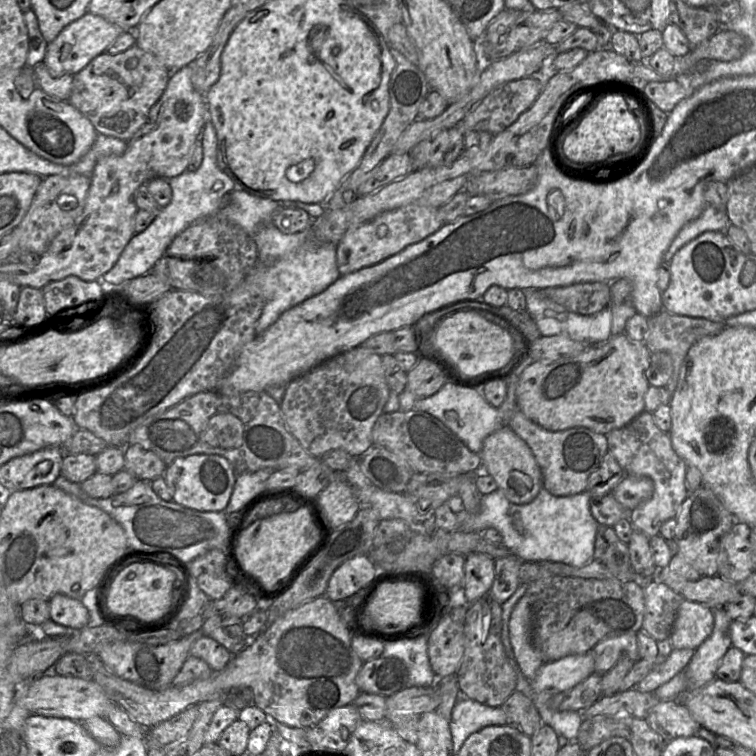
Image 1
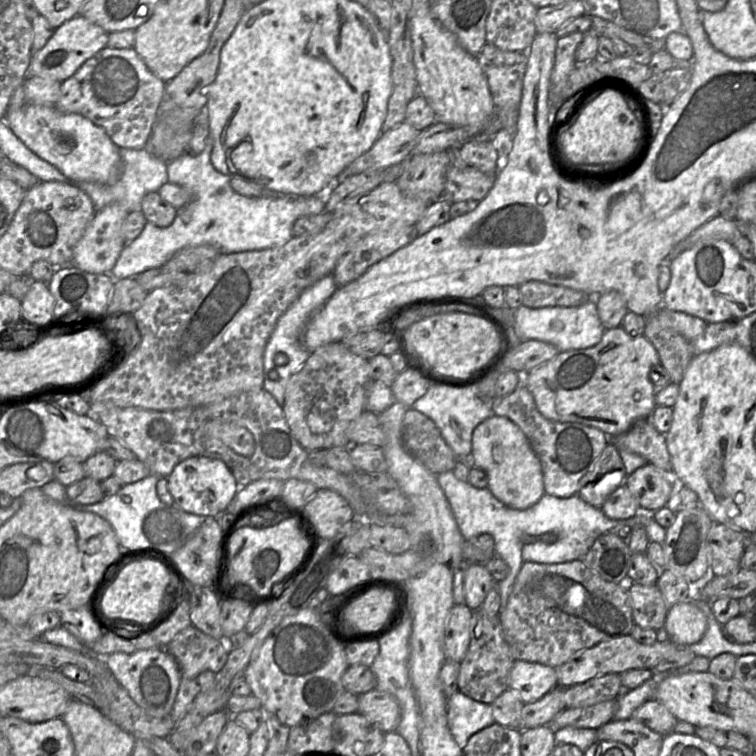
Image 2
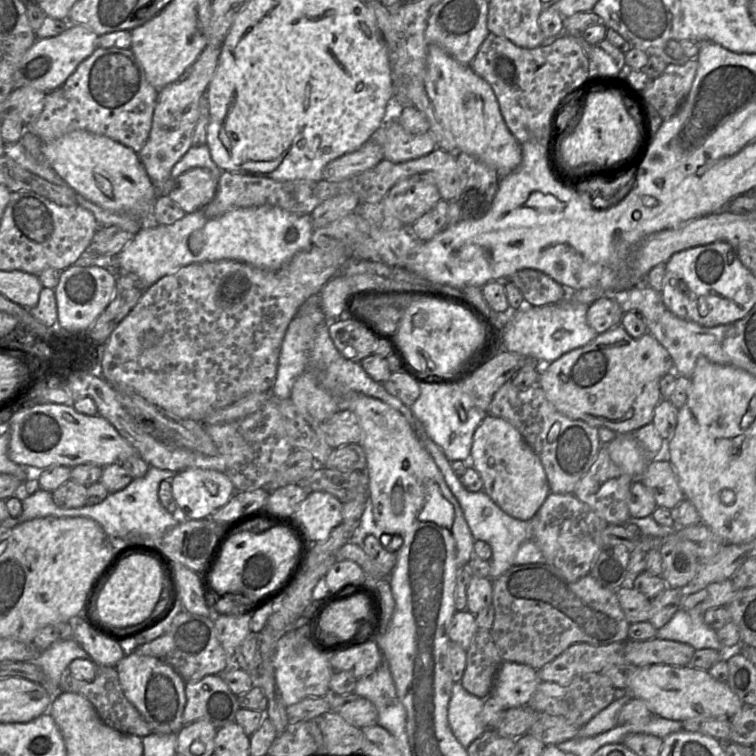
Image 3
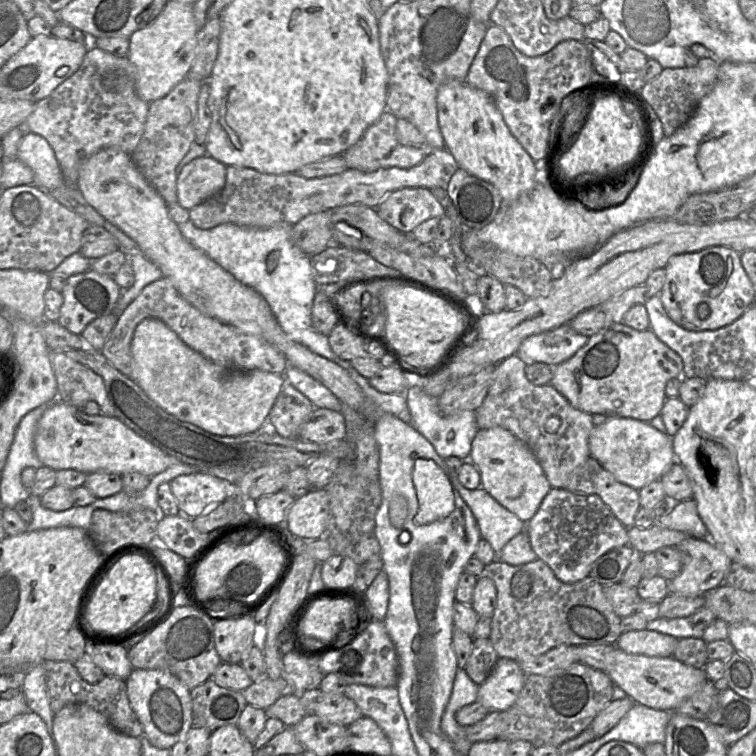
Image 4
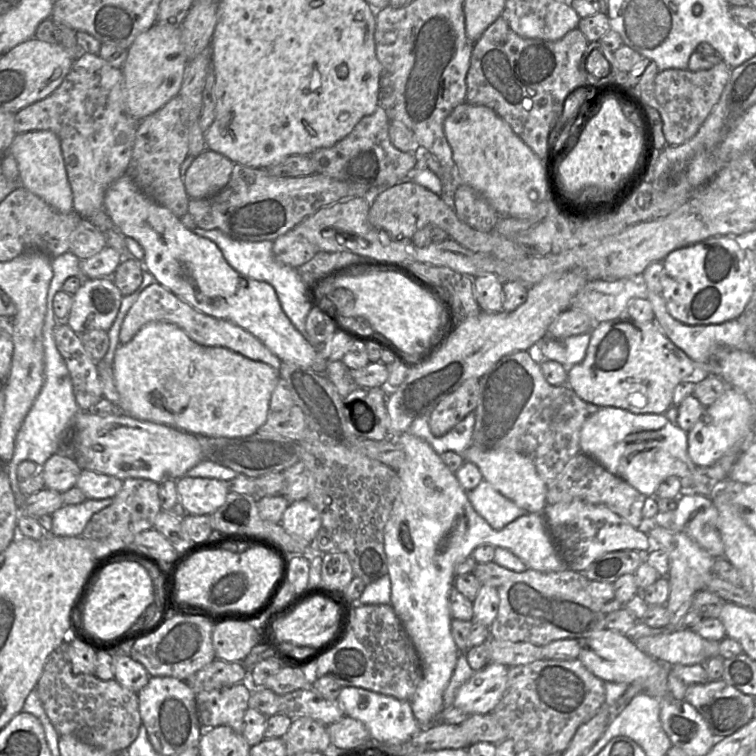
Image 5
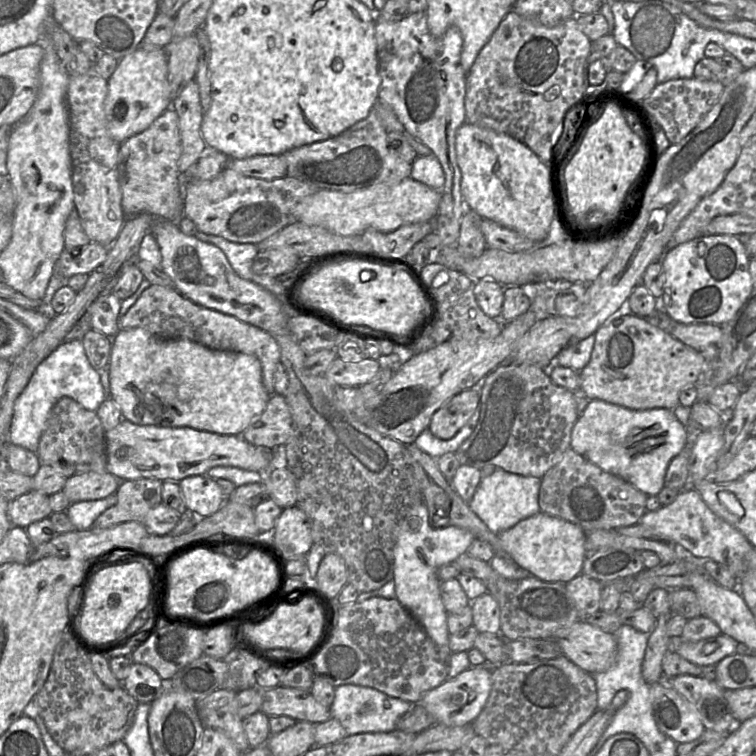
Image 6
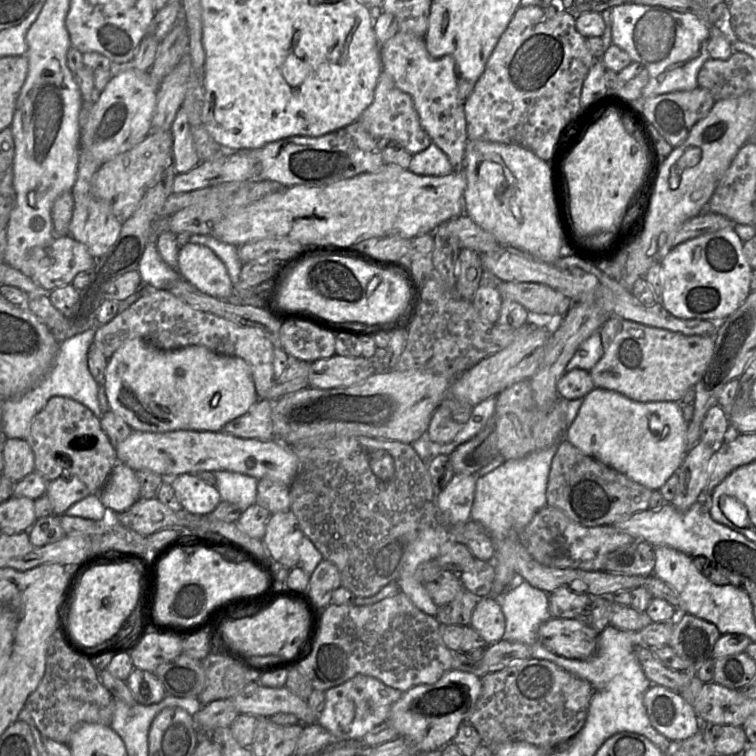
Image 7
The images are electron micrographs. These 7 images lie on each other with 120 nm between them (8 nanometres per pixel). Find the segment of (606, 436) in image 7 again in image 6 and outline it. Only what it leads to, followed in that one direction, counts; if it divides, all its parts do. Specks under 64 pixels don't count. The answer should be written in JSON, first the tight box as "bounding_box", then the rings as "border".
{"bounding_box":[571,399,689,496],"border":[[[600,399],[589,400],[586,408],[579,416],[578,420],[575,422],[572,433],[571,433],[571,448],[577,452],[578,454],[585,457],[587,460],[601,468],[602,470],[611,473],[615,476],[618,476],[625,481],[632,484],[634,487],[639,489],[640,491],[646,493],[648,496],[656,496],[664,487],[664,479],[667,468],[672,461],[685,447],[689,440],[689,429],[684,426],[679,419],[676,417],[672,409],[667,408],[653,408],[646,410],[632,410],[620,405],[612,404]]]}

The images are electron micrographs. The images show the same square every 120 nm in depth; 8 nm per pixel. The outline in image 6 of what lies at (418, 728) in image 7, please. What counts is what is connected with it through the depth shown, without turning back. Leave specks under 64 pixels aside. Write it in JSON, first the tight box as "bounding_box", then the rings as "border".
{"bounding_box":[418,664,494,726],"border":[[[488,664],[470,667],[425,693],[418,704],[435,718],[437,724],[444,726],[470,725],[480,714],[490,695],[493,669],[494,666]]]}

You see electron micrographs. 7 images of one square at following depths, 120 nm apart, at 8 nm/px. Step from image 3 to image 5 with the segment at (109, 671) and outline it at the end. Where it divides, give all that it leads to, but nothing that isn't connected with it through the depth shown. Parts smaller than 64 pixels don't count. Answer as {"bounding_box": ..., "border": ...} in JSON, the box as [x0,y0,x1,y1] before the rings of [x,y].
{"bounding_box":[36,642,142,753],"border":[[[62,642],[47,657],[36,690],[47,717],[60,736],[70,735],[111,753],[126,752],[138,736],[142,721],[137,693],[120,685],[115,679],[101,680],[93,674],[74,673],[68,656],[68,642]]]}

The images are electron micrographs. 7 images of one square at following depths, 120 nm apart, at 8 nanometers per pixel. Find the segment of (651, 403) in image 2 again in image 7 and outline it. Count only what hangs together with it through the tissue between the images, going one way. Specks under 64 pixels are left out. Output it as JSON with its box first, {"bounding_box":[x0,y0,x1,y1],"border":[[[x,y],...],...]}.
{"bounding_box":[589,316,714,402],"border":[[[610,316],[607,321],[602,325],[599,330],[601,335],[601,343],[603,347],[603,355],[598,363],[589,371],[595,388],[603,388],[607,390],[612,390],[618,392],[627,398],[637,401],[637,402],[658,402],[658,401],[671,401],[671,402],[681,402],[685,393],[690,389],[694,388],[695,384],[702,378],[705,371],[707,370],[713,354],[714,354],[714,337],[712,336],[698,336],[698,335],[684,335],[679,332],[673,332],[663,328],[655,328],[646,326],[637,322],[630,320],[625,320],[618,316]]]}

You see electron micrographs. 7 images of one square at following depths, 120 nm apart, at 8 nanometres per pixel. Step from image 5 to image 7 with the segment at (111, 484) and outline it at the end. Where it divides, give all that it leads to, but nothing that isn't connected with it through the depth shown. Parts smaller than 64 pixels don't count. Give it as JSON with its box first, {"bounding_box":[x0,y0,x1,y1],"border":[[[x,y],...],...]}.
{"bounding_box":[45,477,90,516],"border":[[[59,477],[48,483],[45,495],[51,502],[53,515],[61,516],[69,507],[90,494],[78,477]]]}

